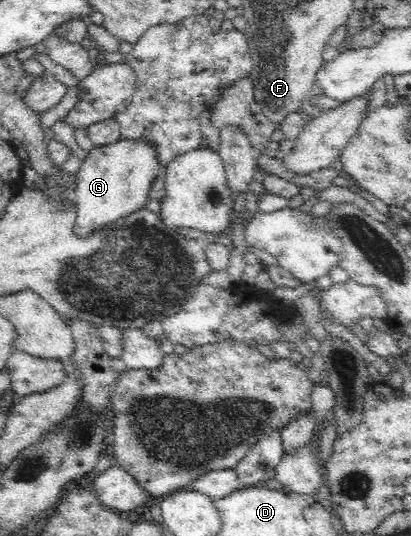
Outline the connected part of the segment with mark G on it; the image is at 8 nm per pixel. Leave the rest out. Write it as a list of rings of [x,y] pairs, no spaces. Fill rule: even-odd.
[[[121,138],[118,142],[96,146],[88,151],[80,170],[75,172],[72,192],[76,215],[73,232],[76,237],[90,238],[106,224],[112,224],[142,209],[149,199],[150,180],[154,180],[159,168],[157,153],[148,143],[142,141],[138,143]]]

